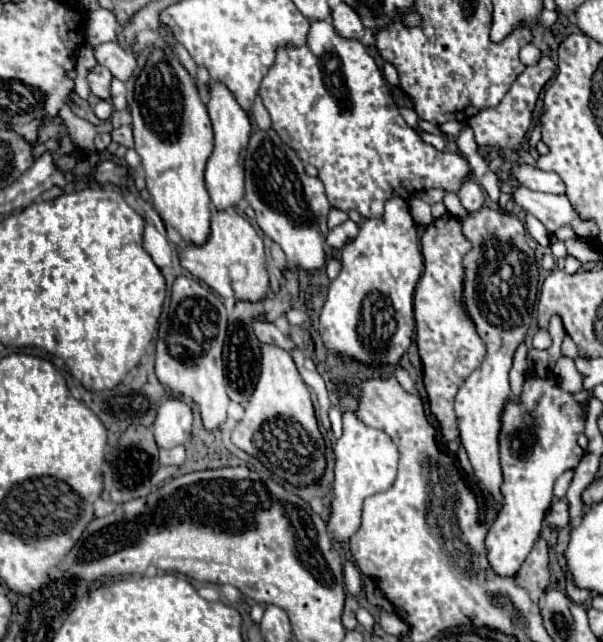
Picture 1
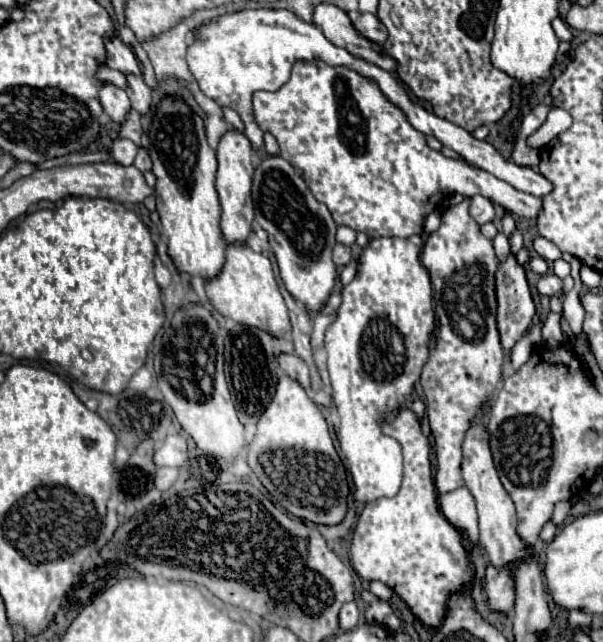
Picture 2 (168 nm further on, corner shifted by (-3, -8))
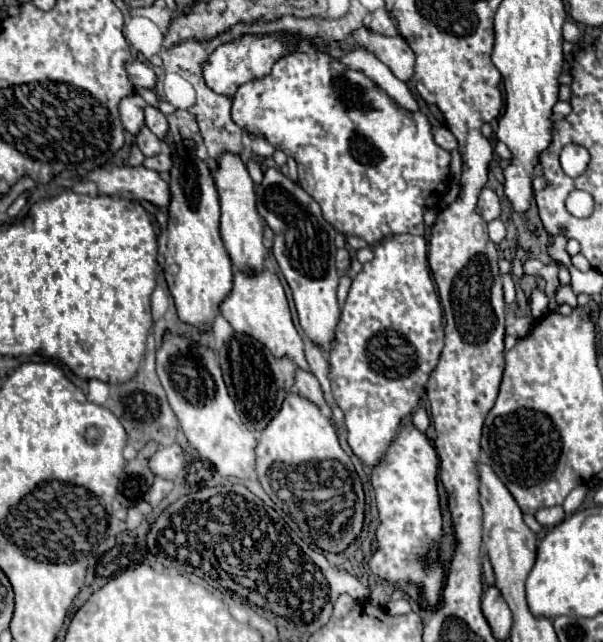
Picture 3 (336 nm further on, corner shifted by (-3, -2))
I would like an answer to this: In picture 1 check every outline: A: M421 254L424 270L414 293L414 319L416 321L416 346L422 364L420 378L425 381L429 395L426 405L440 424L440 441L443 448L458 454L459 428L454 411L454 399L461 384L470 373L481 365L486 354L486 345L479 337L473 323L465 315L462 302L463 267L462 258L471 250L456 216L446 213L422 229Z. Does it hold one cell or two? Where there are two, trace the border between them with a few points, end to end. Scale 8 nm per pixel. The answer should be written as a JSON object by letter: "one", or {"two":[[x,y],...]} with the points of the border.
{"A":"one"}

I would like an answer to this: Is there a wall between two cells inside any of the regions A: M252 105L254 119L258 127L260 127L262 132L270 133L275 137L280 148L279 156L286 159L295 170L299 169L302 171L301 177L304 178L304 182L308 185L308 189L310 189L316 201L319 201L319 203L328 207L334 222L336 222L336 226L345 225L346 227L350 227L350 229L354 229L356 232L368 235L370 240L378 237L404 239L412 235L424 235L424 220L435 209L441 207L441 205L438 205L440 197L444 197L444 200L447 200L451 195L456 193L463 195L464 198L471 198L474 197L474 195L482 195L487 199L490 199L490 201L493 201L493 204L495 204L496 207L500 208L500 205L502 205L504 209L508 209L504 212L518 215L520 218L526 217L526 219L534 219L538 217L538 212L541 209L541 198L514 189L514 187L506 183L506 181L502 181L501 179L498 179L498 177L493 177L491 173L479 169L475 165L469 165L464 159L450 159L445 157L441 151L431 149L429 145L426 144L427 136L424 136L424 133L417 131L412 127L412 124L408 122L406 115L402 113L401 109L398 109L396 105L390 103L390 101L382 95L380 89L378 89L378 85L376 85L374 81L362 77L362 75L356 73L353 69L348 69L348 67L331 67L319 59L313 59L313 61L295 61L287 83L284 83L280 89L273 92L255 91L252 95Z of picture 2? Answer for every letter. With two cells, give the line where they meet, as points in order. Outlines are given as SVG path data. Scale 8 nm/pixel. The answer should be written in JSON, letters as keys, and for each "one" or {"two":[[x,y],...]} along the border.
{"A":"one"}

